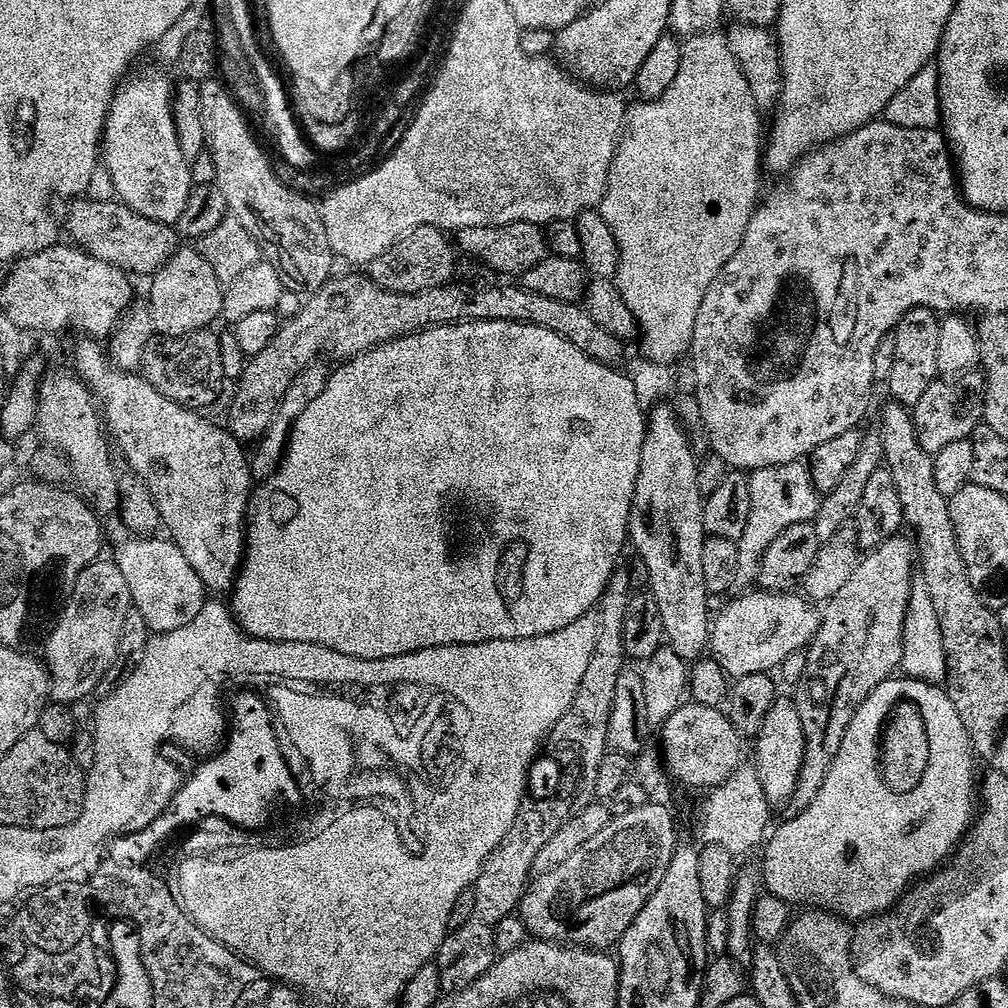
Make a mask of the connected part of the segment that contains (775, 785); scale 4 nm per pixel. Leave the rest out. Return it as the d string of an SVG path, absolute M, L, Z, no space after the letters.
M778 698L774 706L770 706L766 720L762 722L762 730L754 738L754 744L756 744L754 767L766 798L772 806L787 805L794 794L794 786L798 784L798 774L804 761L804 731L795 699Z

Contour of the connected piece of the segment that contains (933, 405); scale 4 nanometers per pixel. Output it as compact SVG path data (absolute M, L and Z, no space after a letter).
M973 370L953 375L951 378L937 378L922 395L916 407L911 409L912 421L918 430L918 442L922 442L922 450L930 453L938 453L945 446L950 446L950 442L967 440L974 434L976 427L984 419L984 403L986 402L986 390L988 381L984 378L983 371Z

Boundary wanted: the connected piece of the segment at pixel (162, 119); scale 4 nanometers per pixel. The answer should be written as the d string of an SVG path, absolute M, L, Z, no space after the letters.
M138 72L121 83L112 100L112 108L108 111L108 120L104 124L102 164L103 167L108 167L108 172L112 175L112 184L117 192L115 195L127 208L133 208L138 214L151 220L175 225L186 210L194 185L189 161L185 160L178 146L178 134L174 126L174 80L164 72Z

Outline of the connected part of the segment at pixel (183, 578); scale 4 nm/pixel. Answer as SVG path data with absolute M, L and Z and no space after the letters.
M134 536L128 539L118 550L116 563L122 570L123 577L131 586L131 596L135 609L146 618L147 626L155 635L172 633L174 630L184 629L194 622L208 603L208 591L204 583L198 577L182 550L178 549L169 539L156 540L154 536Z

